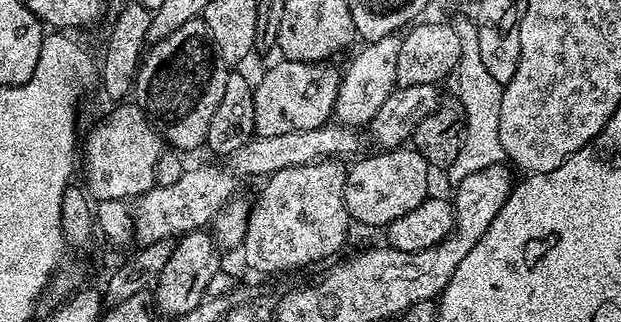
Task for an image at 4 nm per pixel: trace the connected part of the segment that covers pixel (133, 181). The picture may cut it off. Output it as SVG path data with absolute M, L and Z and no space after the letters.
M121 101L117 107L89 136L84 136L83 151L85 147L85 180L84 186L94 200L105 199L136 200L137 196L147 193L158 182L157 166L161 163L161 147L163 140L161 134L153 127L153 120L145 116L145 110L138 107L136 102Z

